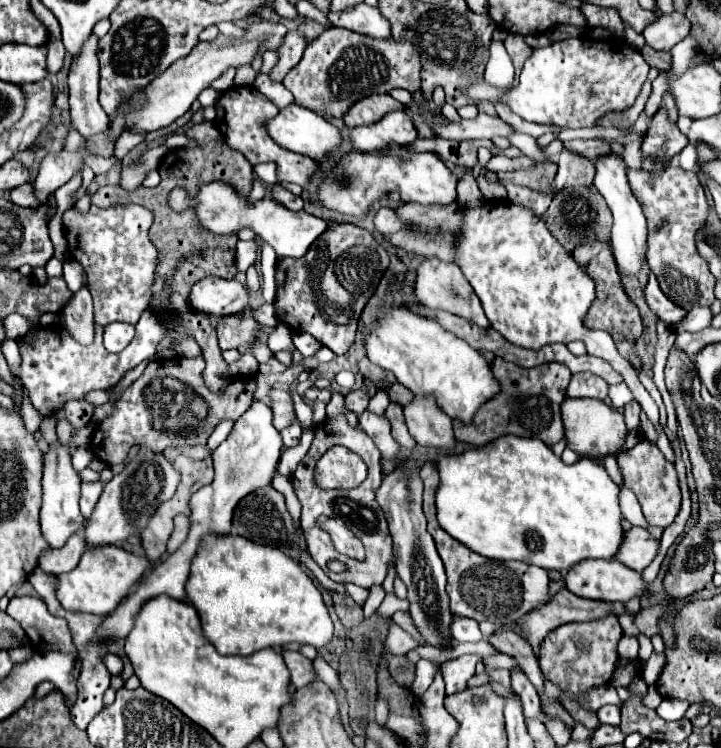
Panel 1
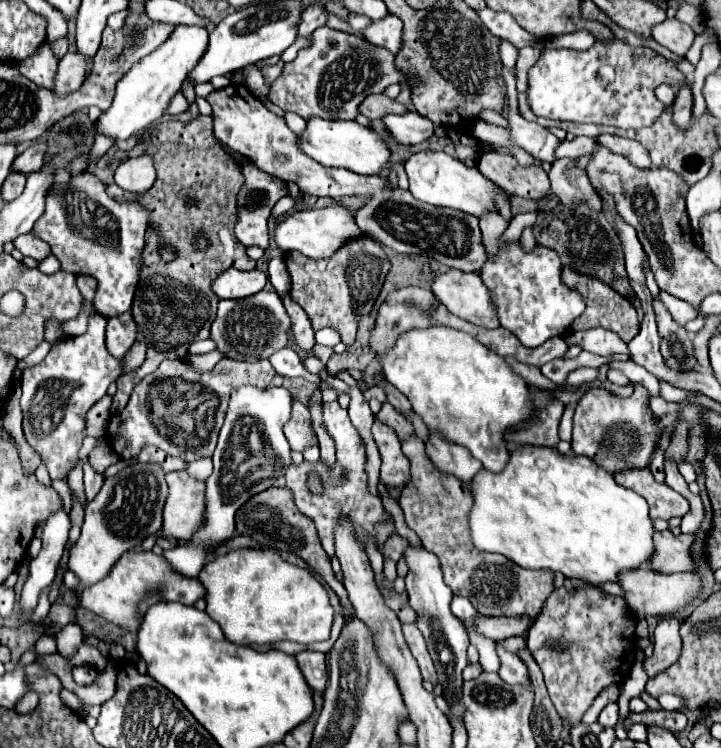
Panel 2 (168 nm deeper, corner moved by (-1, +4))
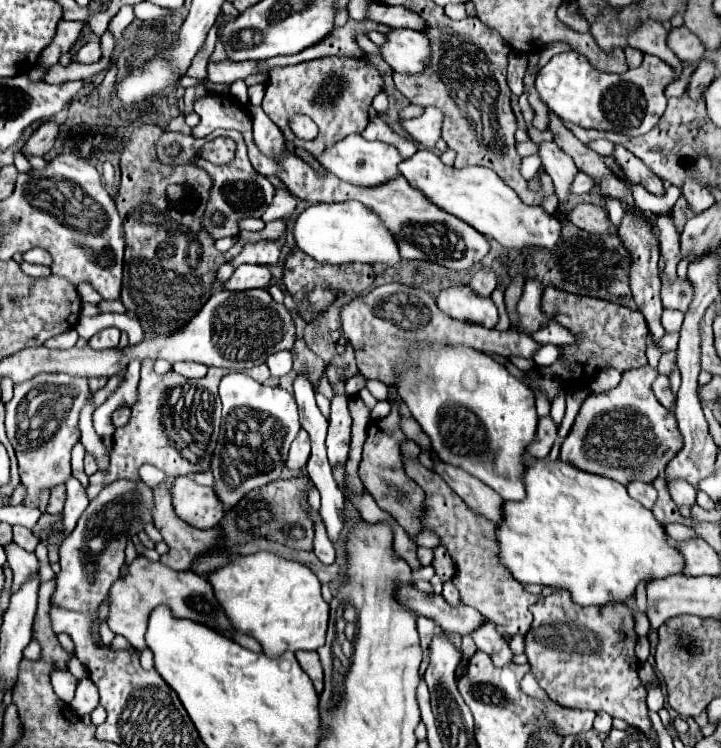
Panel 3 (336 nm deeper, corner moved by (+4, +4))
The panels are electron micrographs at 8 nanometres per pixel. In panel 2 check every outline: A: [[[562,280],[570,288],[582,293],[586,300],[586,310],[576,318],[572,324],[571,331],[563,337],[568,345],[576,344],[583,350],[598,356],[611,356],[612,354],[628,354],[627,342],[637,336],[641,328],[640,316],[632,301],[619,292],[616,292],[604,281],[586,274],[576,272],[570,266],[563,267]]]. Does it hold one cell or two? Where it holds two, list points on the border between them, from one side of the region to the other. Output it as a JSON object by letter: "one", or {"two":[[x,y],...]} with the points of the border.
{"A":{"two":[[571,331],[603,327],[613,331],[626,343]]}}

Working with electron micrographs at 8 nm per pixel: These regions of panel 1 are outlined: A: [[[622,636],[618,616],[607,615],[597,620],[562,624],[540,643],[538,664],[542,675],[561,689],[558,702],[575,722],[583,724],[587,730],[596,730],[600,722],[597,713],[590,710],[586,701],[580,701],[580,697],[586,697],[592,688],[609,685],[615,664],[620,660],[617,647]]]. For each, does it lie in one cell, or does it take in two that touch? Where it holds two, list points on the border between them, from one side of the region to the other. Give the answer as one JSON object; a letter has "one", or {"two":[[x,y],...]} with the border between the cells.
{"A":"one"}

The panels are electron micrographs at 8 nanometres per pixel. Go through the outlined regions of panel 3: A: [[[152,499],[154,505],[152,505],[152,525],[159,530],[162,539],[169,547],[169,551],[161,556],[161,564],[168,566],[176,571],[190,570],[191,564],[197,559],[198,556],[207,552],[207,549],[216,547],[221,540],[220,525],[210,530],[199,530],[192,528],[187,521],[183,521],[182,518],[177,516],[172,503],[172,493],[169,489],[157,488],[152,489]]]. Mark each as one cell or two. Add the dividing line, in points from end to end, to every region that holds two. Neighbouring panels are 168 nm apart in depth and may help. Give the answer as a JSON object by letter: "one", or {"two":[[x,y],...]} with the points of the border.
{"A":"one"}

